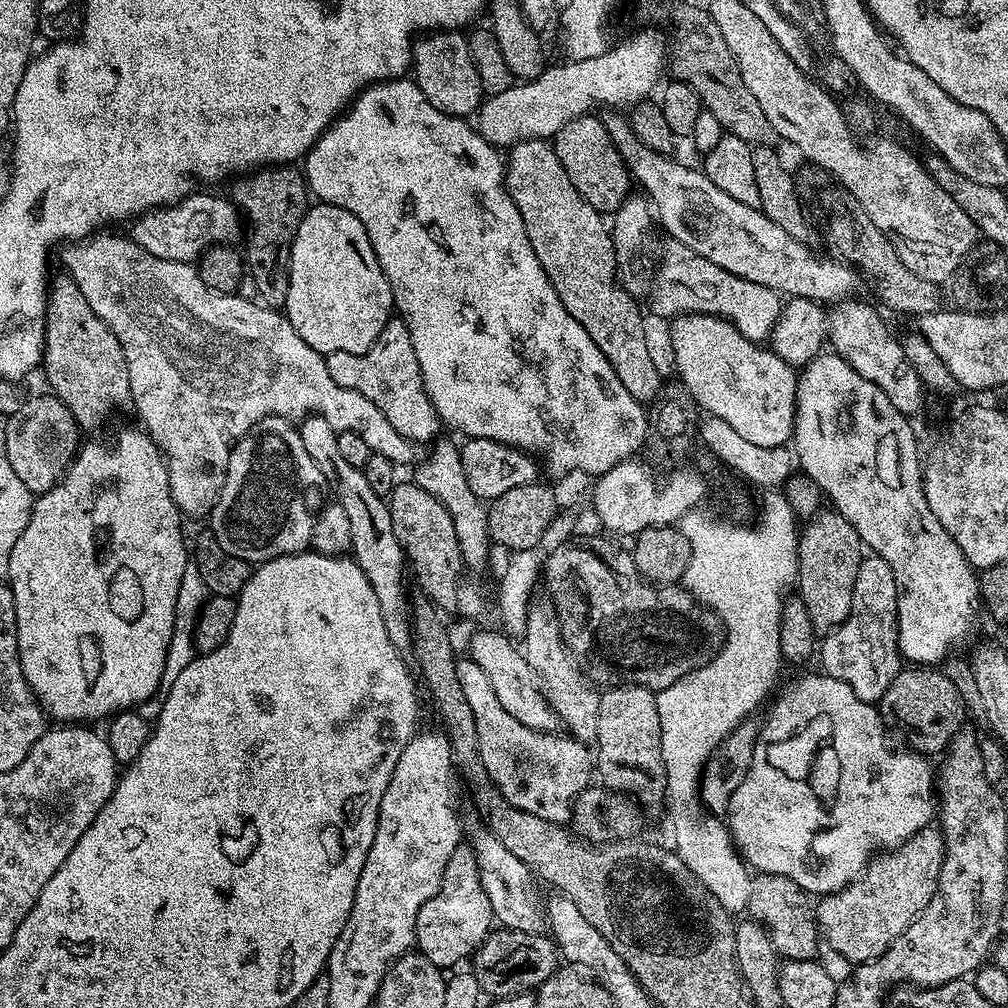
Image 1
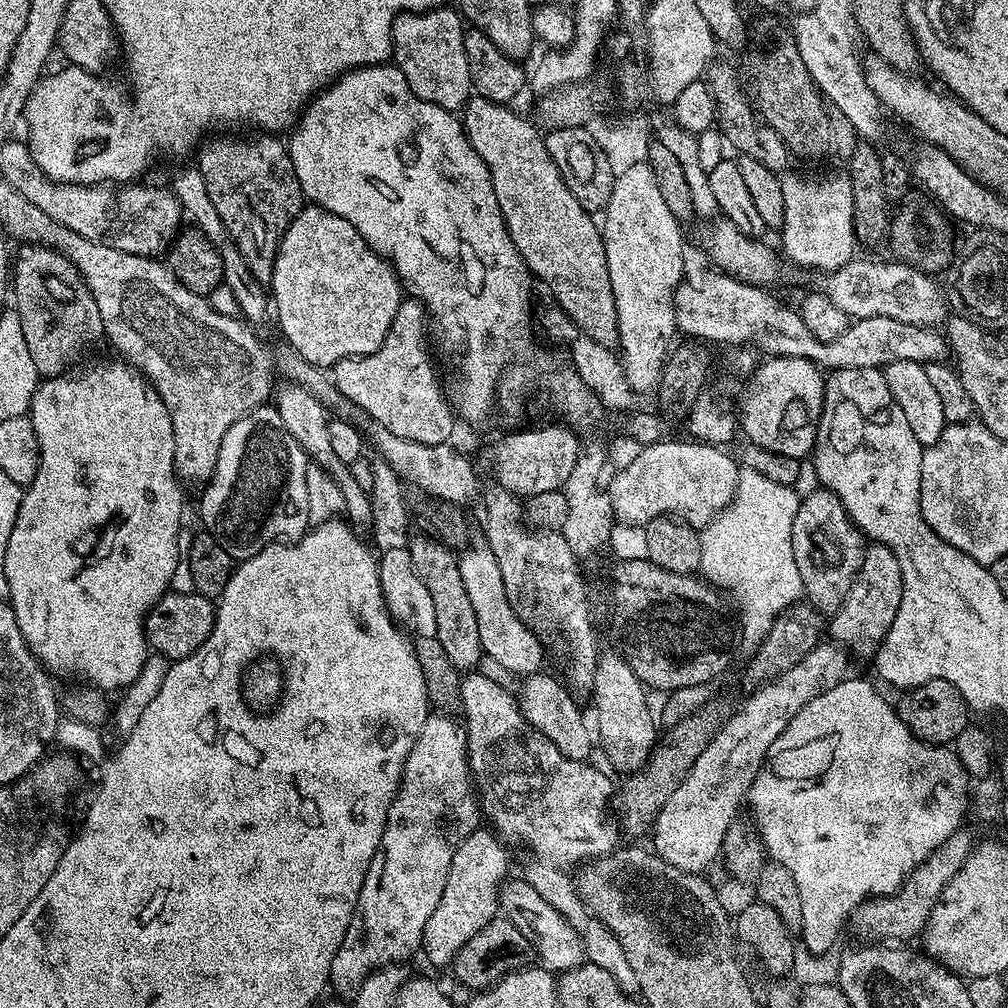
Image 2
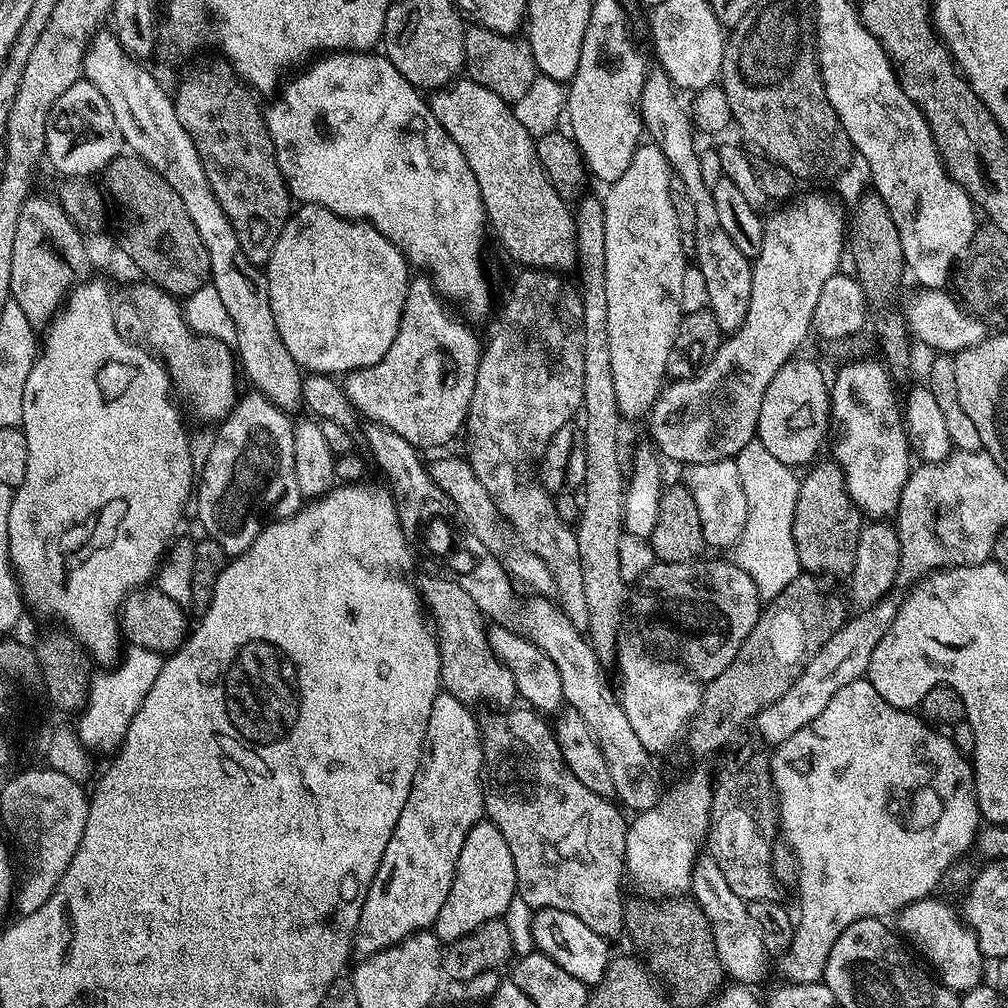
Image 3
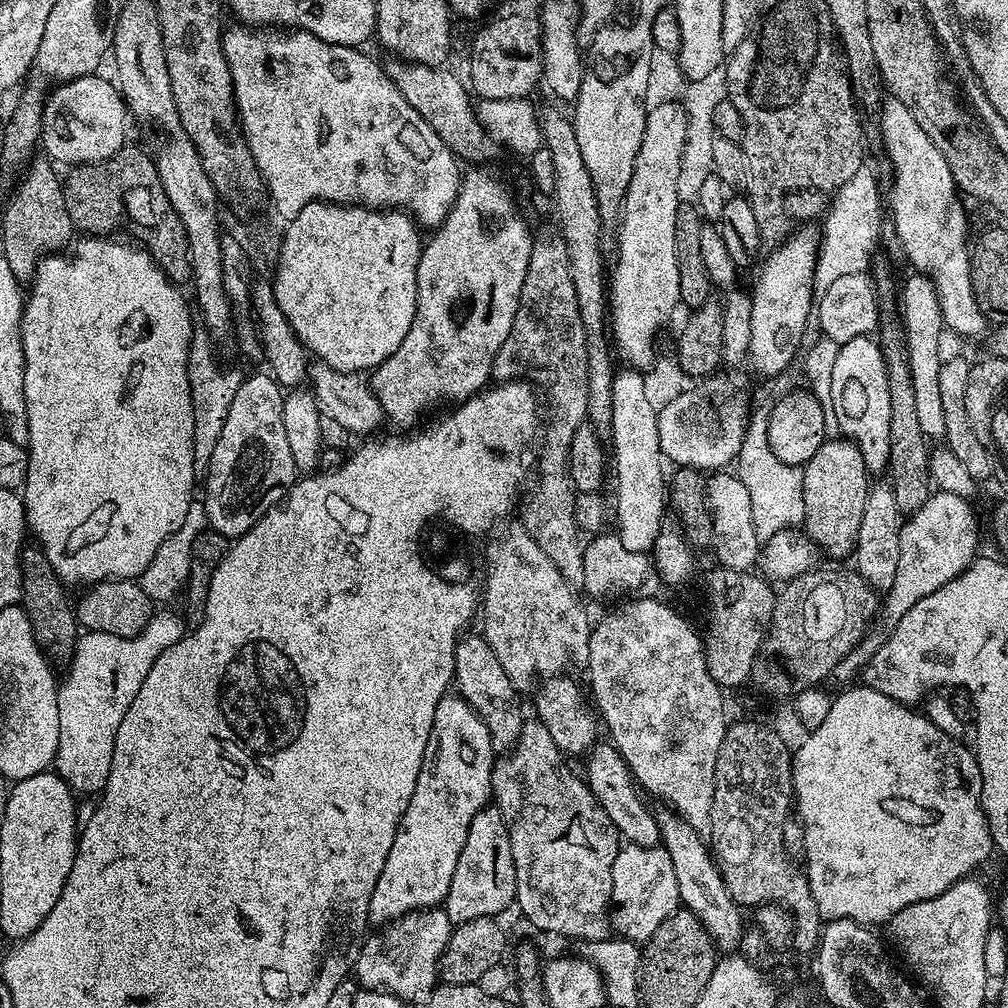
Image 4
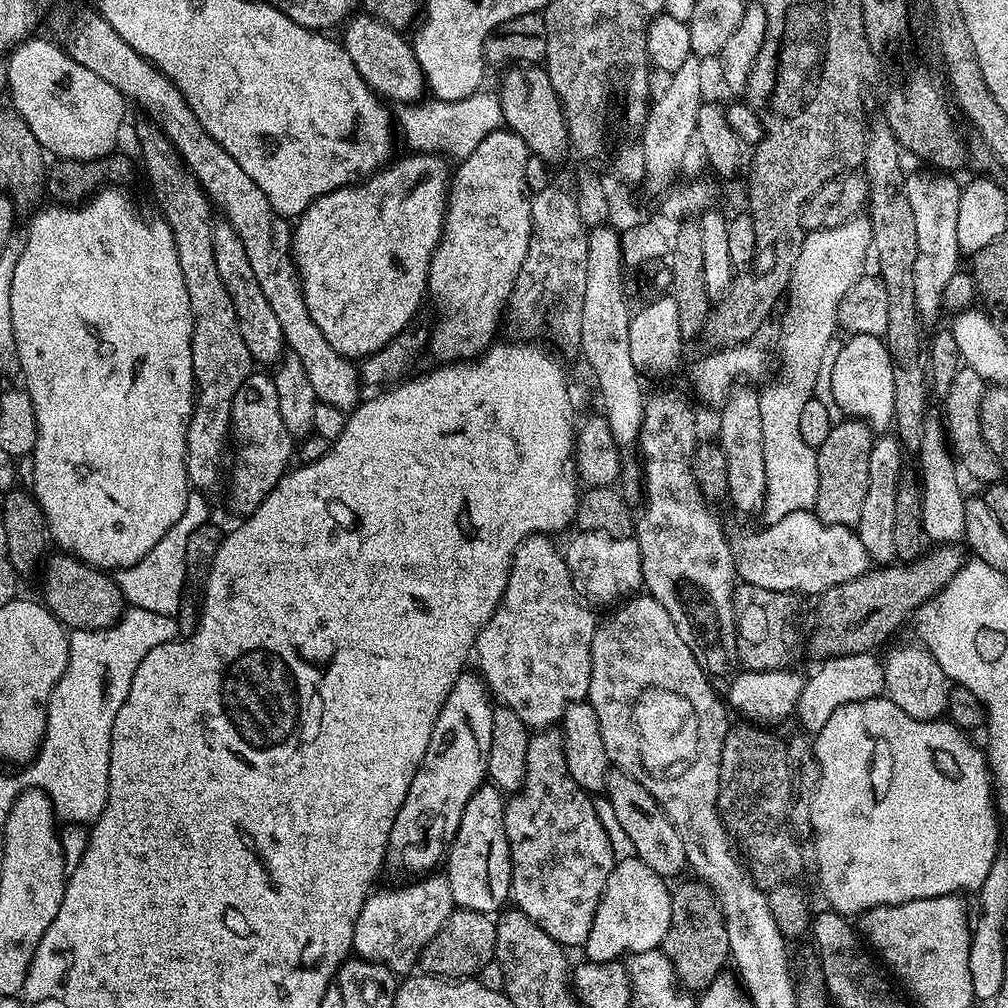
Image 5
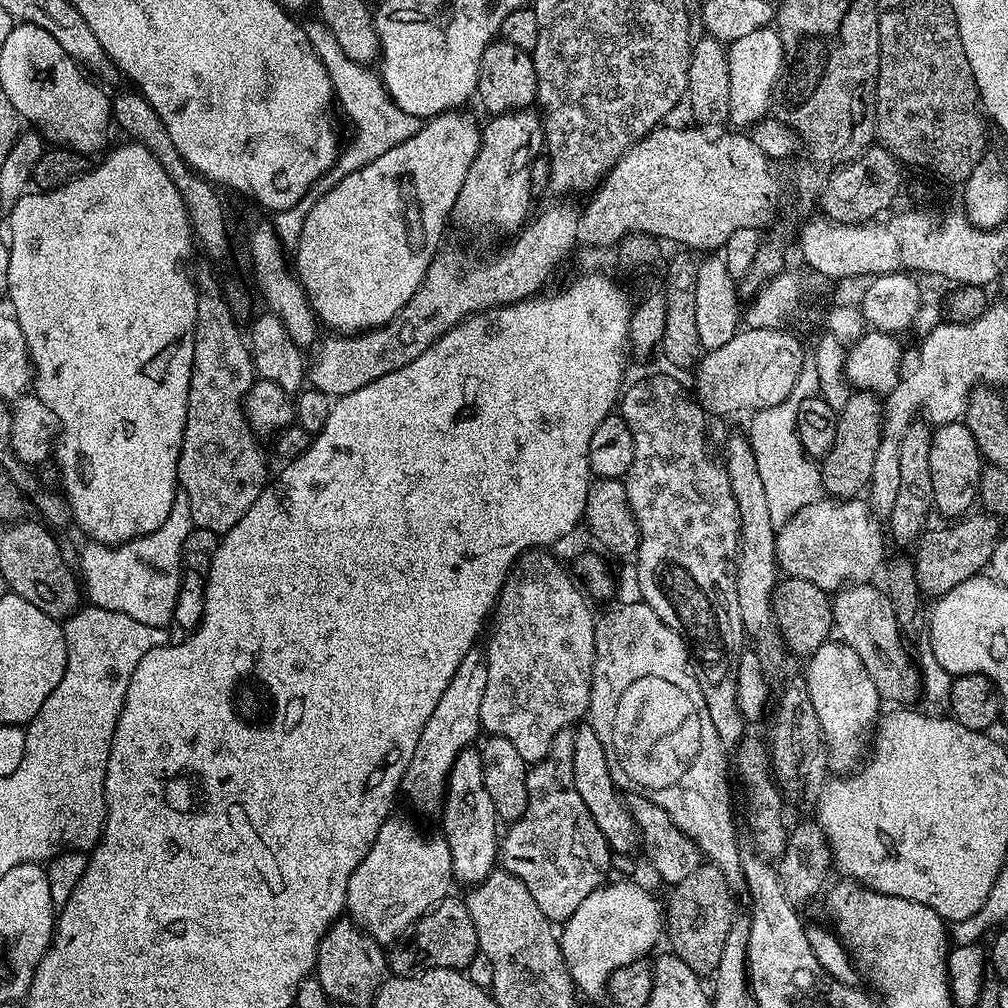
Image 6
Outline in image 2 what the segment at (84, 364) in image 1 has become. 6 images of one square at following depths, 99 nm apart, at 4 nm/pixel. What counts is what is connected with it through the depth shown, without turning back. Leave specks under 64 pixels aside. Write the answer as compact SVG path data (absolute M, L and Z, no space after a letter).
M25 243L21 248L14 256L10 292L14 300L16 296L14 310L22 318L26 347L40 377L63 376L95 340L105 339L102 314L98 314L98 302L94 302L94 294L70 258L41 244Z

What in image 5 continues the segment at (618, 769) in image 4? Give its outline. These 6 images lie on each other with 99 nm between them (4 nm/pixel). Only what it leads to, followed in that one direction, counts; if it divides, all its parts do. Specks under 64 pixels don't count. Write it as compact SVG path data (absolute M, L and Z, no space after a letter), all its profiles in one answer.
M612 770L608 773L606 785L606 797L608 804L612 807L612 816L616 819L618 827L624 831L628 844L633 848L635 859L646 862L654 874L671 878L680 871L685 871L688 859L686 858L686 846L682 846L682 838L678 838L678 830L670 822L670 818L662 810L662 806L634 778L619 770Z

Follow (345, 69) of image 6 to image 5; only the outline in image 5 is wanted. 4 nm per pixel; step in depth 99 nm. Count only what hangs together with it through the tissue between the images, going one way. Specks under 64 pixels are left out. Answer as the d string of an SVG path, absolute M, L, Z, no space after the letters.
M477 90L474 94L470 94L461 100L438 100L432 98L429 99L429 104L413 102L399 105L395 109L397 112L394 112L394 120L398 125L399 135L400 132L404 135L404 140L412 147L409 149L413 153L431 152L433 154L443 154L445 157L451 158L456 162L465 160L467 156L474 154L474 150L478 146L478 142L482 142L482 138L486 138L492 132L497 131L502 124L499 95L495 91L484 91Z

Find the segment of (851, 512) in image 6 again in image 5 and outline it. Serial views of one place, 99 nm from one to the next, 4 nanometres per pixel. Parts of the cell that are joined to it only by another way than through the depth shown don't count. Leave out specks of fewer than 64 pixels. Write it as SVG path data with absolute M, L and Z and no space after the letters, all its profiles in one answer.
M815 511L791 512L786 518L761 529L757 536L740 536L732 540L736 575L745 585L753 584L775 592L799 590L819 594L869 571L866 546L862 546L855 531L846 524L822 522Z

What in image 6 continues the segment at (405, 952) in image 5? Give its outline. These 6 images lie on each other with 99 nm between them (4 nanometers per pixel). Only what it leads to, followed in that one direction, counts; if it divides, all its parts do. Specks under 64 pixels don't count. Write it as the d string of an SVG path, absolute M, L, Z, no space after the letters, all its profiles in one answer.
M393 814L382 830L378 830L378 838L374 838L366 858L358 862L358 870L350 876L346 908L351 919L380 945L392 946L420 917L432 911L449 895L451 884L454 884L454 877L450 846L443 835L427 836L410 821Z

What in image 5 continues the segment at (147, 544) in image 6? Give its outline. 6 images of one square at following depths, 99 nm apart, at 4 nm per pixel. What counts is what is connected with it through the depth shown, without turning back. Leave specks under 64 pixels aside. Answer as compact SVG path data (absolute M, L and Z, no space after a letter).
M189 491L186 510L174 526L162 536L161 541L134 567L119 569L115 581L125 601L131 606L151 610L156 614L176 616L180 611L181 598L187 585L186 558L196 531L209 521L208 504L201 491Z

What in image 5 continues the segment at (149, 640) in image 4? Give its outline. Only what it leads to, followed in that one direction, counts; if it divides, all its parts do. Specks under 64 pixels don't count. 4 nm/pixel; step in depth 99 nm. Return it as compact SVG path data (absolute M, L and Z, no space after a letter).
M129 607L116 624L106 629L80 630L80 660L69 659L62 678L54 686L48 699L48 721L44 741L34 757L32 768L33 789L39 790L52 801L52 811L57 821L91 826L102 814L108 797L108 775L110 774L110 746L112 727L126 694L130 694L130 682L138 662L154 646L170 644L180 636L180 625L176 616L156 614L151 610Z

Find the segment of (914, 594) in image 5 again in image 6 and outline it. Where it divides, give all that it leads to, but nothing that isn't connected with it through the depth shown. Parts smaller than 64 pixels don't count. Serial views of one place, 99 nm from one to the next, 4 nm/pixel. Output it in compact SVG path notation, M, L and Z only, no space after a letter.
M991 514L965 515L955 522L949 523L949 528L936 528L932 533L921 535L915 545L914 563L919 591L926 597L939 598L944 596L954 586L966 582L971 576L981 575L991 565L994 546L1002 539L1001 521Z

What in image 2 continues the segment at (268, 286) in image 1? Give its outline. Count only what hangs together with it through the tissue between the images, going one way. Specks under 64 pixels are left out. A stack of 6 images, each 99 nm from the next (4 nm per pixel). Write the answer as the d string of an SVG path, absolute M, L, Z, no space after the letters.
M224 134L221 140L212 140L216 138L208 138L199 145L200 161L198 167L204 181L206 182L206 190L210 193L210 202L214 202L214 210L218 210L218 218L222 218L222 226L226 226L229 238L236 244L236 249L242 254L242 258L246 258L246 266L250 266L250 274L254 274L254 278L262 285L268 286L273 282L275 274L276 255L280 249L280 243L284 237L284 231L290 226L290 222L305 208L306 201L304 191L298 182L298 174L294 174L294 162L288 153L287 143L279 135L276 134Z

